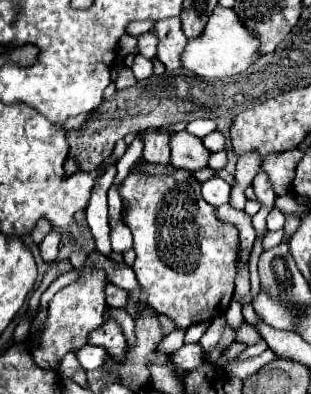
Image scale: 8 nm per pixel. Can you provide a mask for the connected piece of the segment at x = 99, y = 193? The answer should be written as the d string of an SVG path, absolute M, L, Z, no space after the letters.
M119 140L115 144L113 154L111 154L115 158L115 162L105 168L105 174L99 180L99 184L93 188L93 194L91 194L89 204L86 208L86 219L96 245L96 251L101 252L105 256L109 256L112 252L109 238L110 227L108 222L107 193L109 186L115 180L115 174L117 174L117 168L115 168L117 166L117 160L125 154L125 150L127 150L125 142Z

